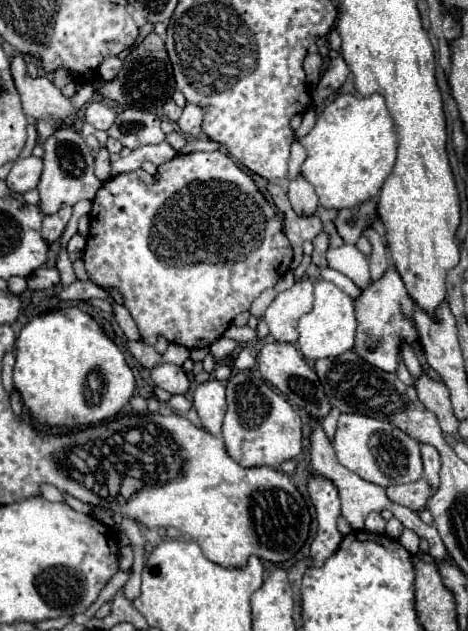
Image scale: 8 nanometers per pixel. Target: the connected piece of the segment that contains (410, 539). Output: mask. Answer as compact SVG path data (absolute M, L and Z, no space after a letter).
M404 529L402 531L402 535L398 537L398 541L412 553L412 555L416 555L418 553L418 543L420 543L420 537L416 535L416 533L412 533L410 529Z

